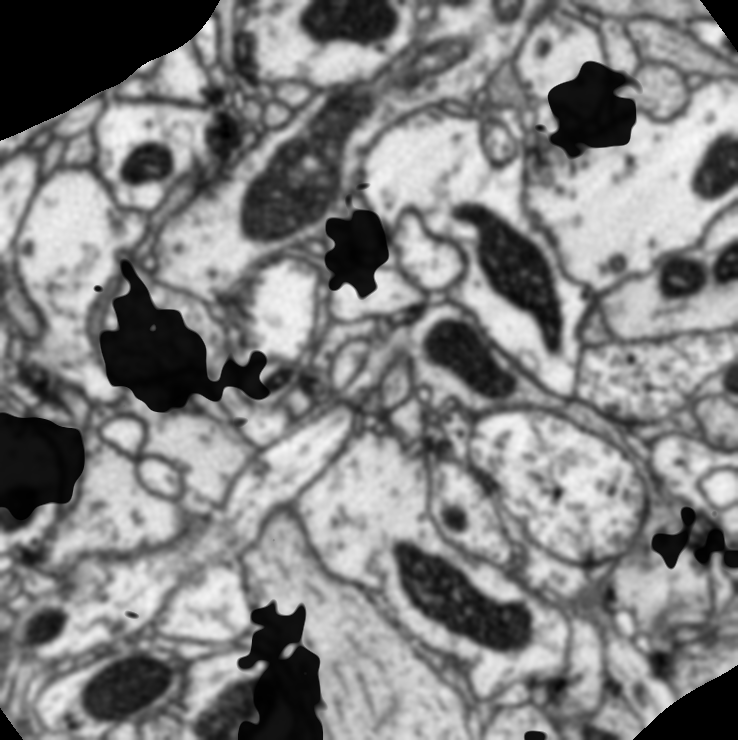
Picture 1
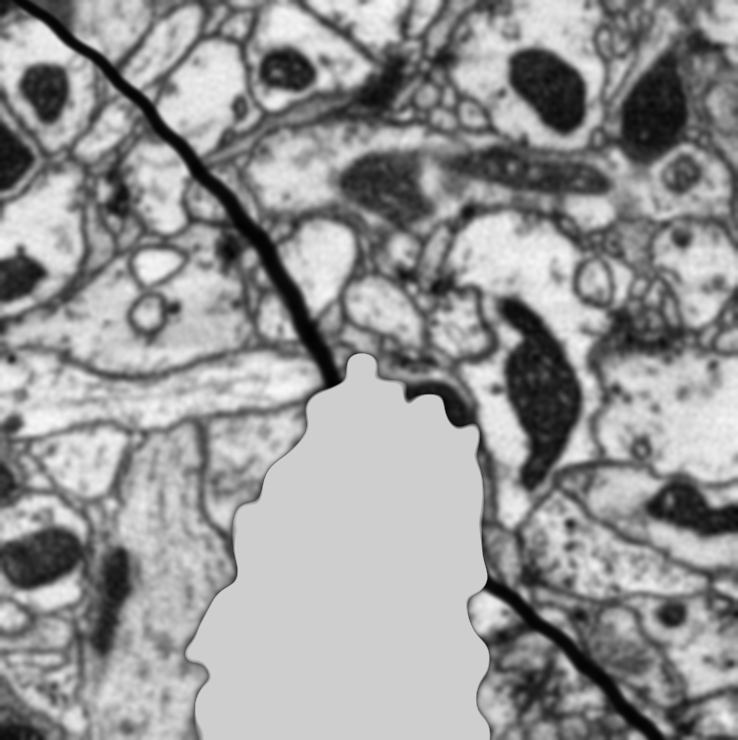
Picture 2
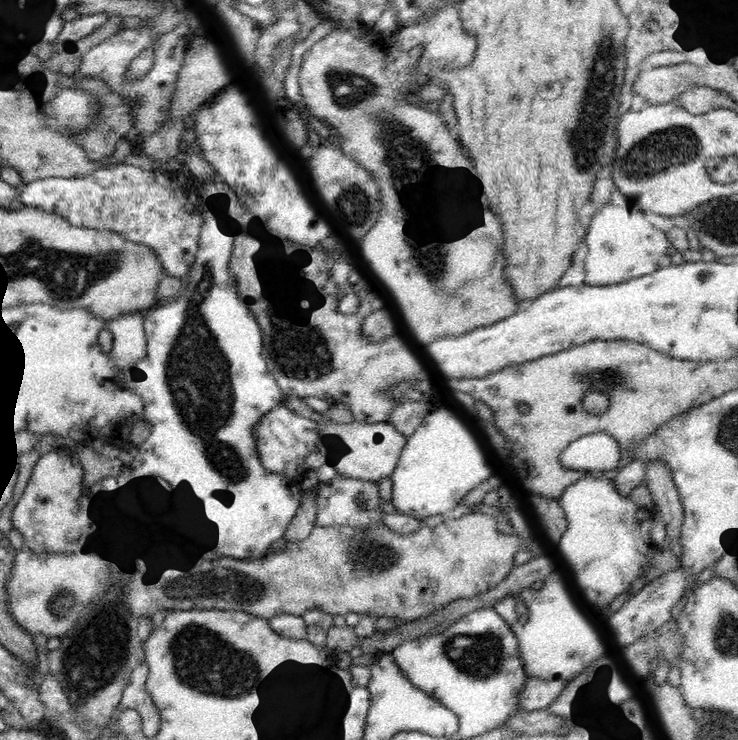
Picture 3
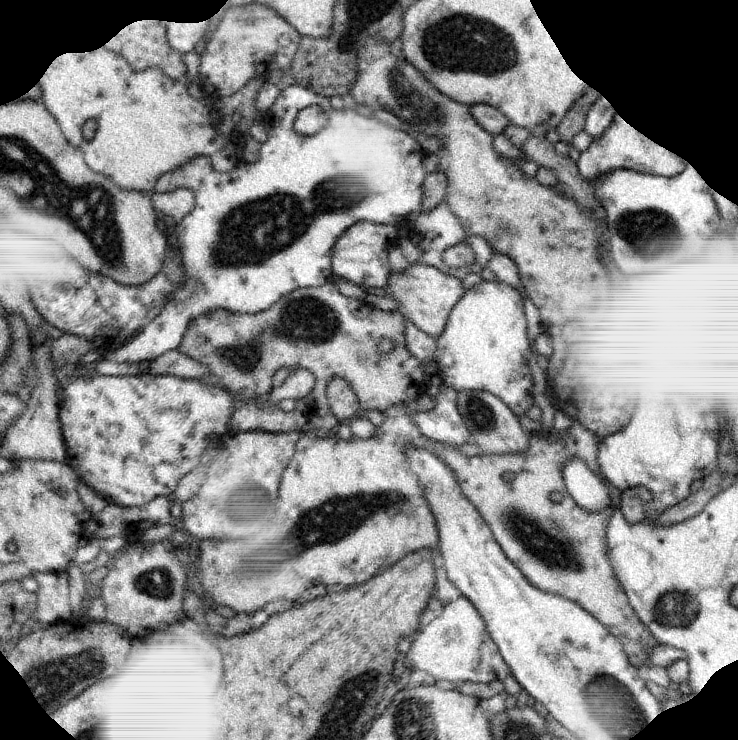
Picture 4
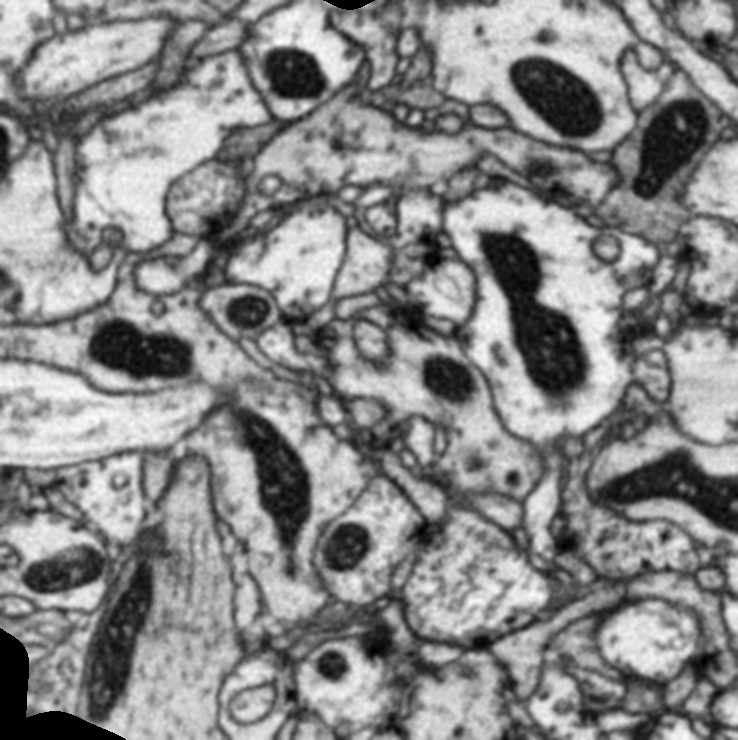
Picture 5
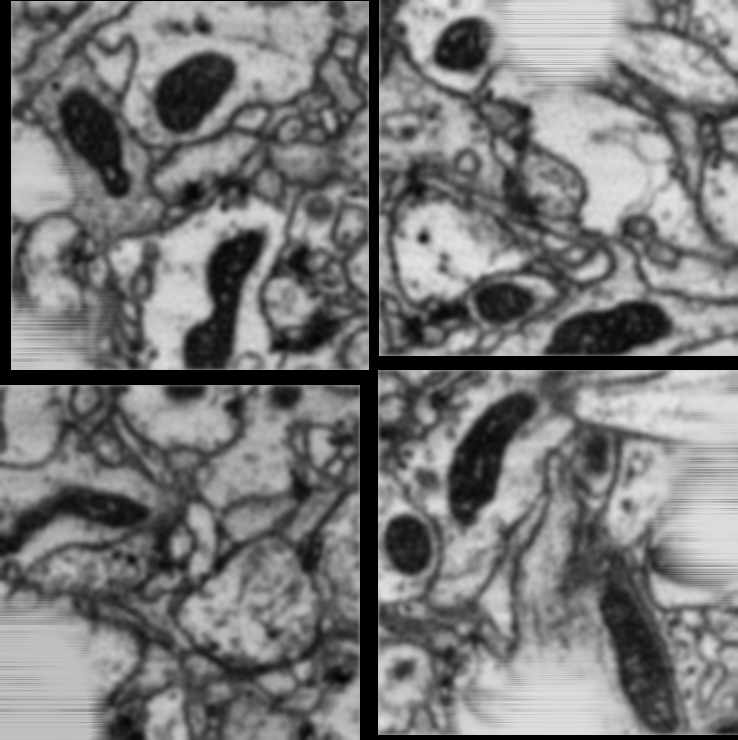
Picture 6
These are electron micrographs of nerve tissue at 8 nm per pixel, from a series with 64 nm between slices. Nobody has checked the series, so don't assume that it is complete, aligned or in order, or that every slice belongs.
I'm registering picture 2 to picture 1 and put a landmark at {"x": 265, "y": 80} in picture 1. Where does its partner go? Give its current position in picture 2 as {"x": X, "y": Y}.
{"x": 457, "y": 82}

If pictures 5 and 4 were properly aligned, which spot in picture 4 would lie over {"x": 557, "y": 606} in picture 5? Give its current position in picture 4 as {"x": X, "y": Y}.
{"x": 59, "y": 379}

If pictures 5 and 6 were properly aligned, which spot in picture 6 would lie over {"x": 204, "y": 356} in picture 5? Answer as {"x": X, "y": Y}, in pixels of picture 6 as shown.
{"x": 545, "y": 340}

